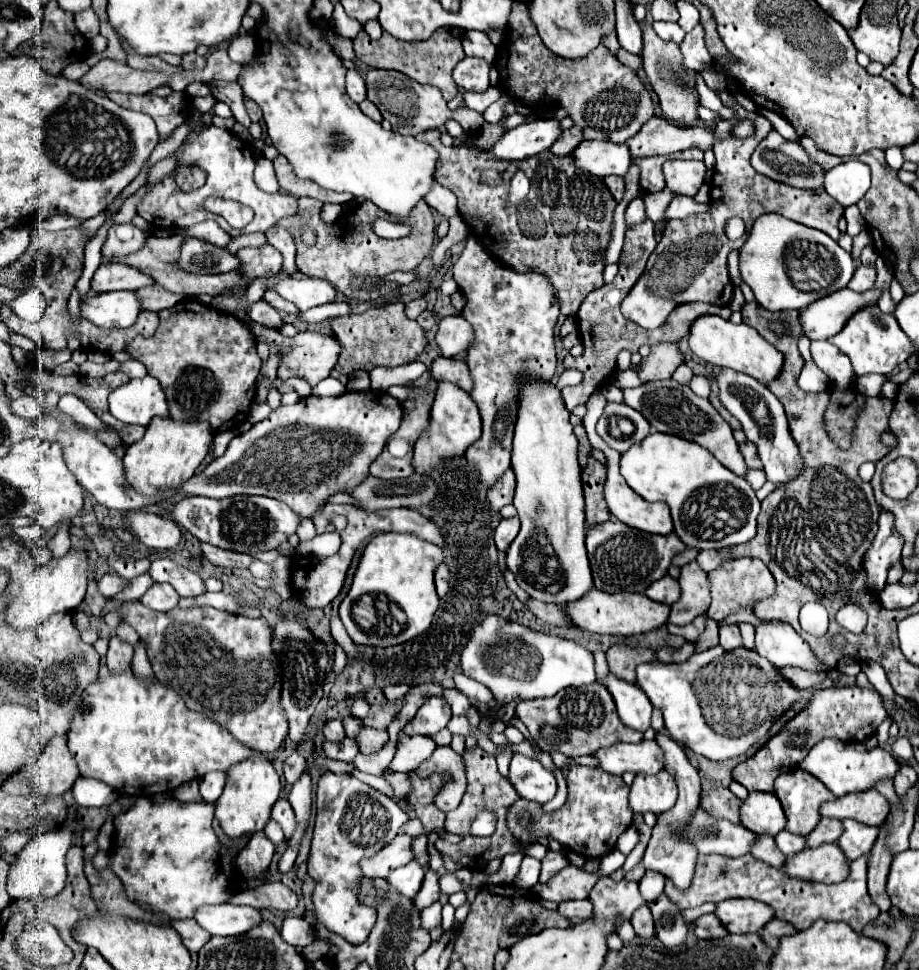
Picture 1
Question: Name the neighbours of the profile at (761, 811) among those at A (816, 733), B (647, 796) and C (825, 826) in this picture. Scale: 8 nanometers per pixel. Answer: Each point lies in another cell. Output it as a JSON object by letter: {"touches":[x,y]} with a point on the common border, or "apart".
{"A":{"touches":[761,791]},"B":"apart","C":"apart"}

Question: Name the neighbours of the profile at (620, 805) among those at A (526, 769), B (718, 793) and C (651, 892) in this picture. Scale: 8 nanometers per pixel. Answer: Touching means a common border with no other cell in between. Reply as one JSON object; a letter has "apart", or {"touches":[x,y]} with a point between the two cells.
{"A":{"touches":[532,801]},"B":"apart","C":"apart"}

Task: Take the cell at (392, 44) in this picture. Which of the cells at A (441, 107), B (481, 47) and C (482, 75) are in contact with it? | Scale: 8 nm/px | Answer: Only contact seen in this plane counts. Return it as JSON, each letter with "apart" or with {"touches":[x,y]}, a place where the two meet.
{"A":{"touches":[413,79]},"B":{"touches":[461,44]},"C":{"touches":[452,72]}}

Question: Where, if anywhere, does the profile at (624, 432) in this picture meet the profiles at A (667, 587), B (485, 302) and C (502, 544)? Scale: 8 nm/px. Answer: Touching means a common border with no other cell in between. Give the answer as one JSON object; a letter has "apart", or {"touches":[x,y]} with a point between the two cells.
{"A":"apart","B":"apart","C":"apart"}

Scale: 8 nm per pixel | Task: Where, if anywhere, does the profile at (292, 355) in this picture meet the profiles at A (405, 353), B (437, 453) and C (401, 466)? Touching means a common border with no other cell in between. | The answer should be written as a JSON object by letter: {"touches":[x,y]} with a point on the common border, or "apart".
{"A":{"touches":[340,349]},"B":"apart","C":"apart"}

